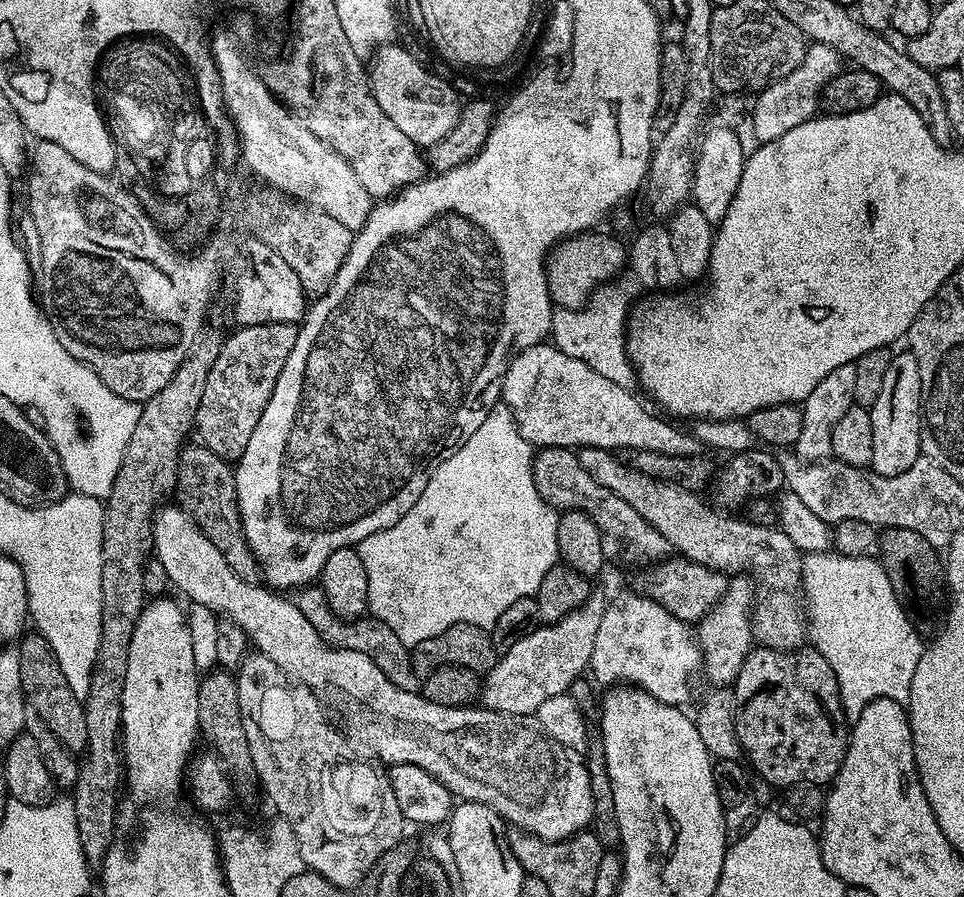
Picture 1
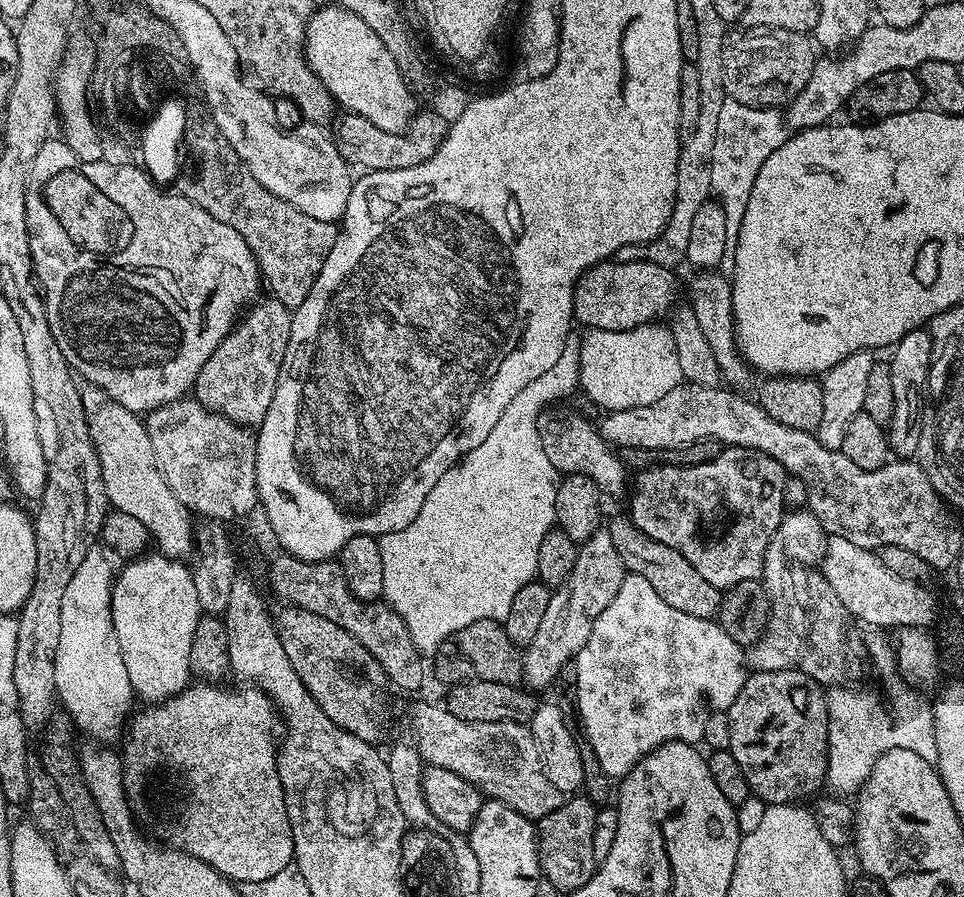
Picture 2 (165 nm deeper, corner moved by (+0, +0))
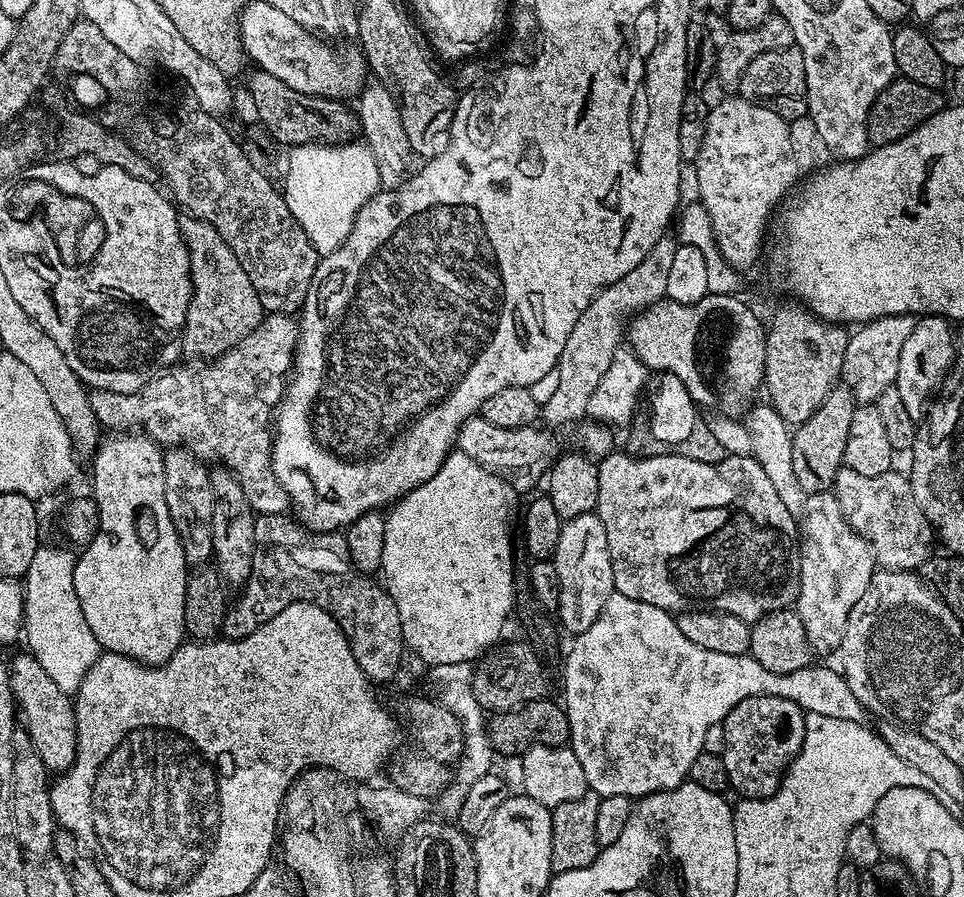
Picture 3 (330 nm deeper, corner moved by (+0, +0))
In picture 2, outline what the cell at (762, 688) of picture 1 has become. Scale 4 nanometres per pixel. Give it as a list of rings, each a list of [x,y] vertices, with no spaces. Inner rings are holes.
[[[796,666],[783,668],[782,670],[770,670],[769,672],[756,670],[745,679],[738,698],[734,698],[734,702],[726,710],[726,715],[730,726],[730,742],[727,751],[732,753],[734,762],[738,762],[738,766],[742,766],[742,774],[746,774],[748,791],[755,799],[757,796],[758,799],[765,800],[763,803],[768,806],[794,804],[803,801],[803,796],[818,791],[820,784],[822,788],[828,775],[828,697],[825,685],[819,684],[814,678],[810,678]]]

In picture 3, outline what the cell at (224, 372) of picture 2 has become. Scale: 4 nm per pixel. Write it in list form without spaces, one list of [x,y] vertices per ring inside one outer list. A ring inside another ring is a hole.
[[[185,215],[180,221],[180,232],[184,235],[184,245],[188,247],[192,265],[192,297],[184,319],[182,348],[185,353],[193,352],[196,355],[193,357],[196,358],[215,358],[227,352],[244,336],[253,335],[263,325],[266,311],[246,270],[242,270],[242,262],[238,262],[234,250],[230,250],[230,246],[222,238],[222,234],[214,230],[214,226],[195,216]]]

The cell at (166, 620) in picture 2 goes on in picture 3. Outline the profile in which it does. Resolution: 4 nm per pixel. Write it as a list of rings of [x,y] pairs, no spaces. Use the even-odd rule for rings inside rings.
[[[112,434],[91,457],[92,489],[99,526],[89,544],[83,545],[76,565],[71,565],[74,592],[82,606],[86,626],[104,652],[122,654],[139,664],[165,664],[185,643],[184,611],[190,567],[183,556],[178,530],[171,521],[163,497],[163,458],[161,445],[143,434]]]

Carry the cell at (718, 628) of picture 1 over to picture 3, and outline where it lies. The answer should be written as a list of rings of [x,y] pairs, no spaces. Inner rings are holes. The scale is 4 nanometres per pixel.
[[[831,491],[805,495],[803,515],[813,516],[816,521],[812,528],[803,529],[803,541],[800,549],[800,595],[796,597],[794,611],[802,618],[802,626],[806,626],[806,638],[810,642],[813,653],[817,657],[827,652],[835,653],[842,642],[842,634],[846,634],[846,622],[850,618],[850,610],[866,594],[866,586],[870,586],[877,571],[876,553],[868,539],[859,536],[843,518],[837,519],[838,509],[836,497]],[[836,528],[836,544],[828,539]]]

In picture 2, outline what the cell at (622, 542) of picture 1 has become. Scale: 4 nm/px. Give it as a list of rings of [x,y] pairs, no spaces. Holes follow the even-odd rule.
[[[620,514],[612,521],[607,521],[606,531],[610,538],[614,538],[614,547],[622,558],[625,569],[631,575],[646,578],[650,586],[654,586],[654,594],[666,602],[666,606],[674,606],[674,610],[682,610],[682,614],[690,614],[694,618],[711,620],[721,611],[722,592],[721,589],[710,586],[682,554],[662,542],[654,542],[646,534],[642,534],[635,528],[627,515]]]

